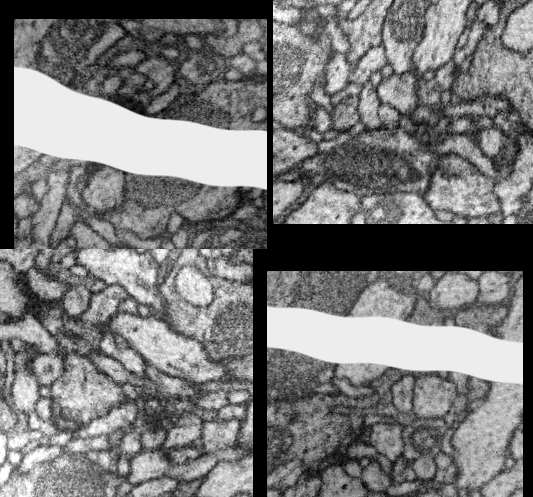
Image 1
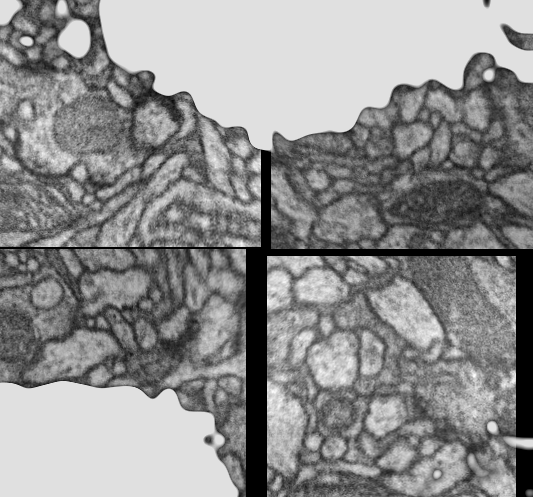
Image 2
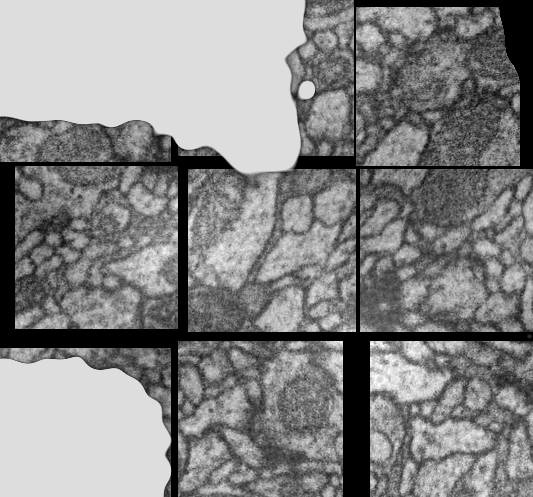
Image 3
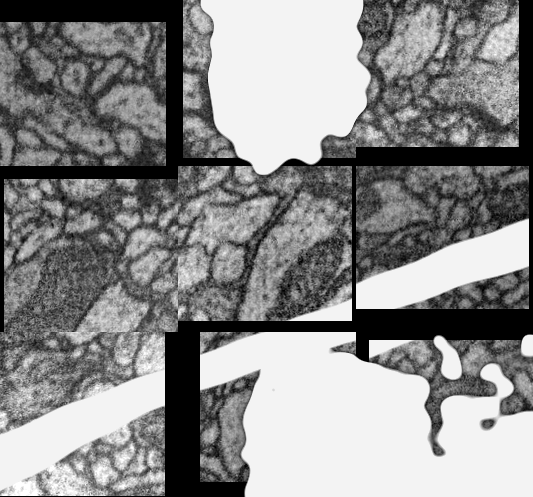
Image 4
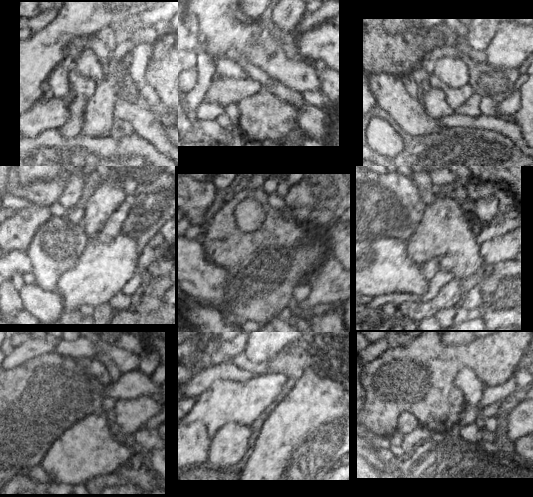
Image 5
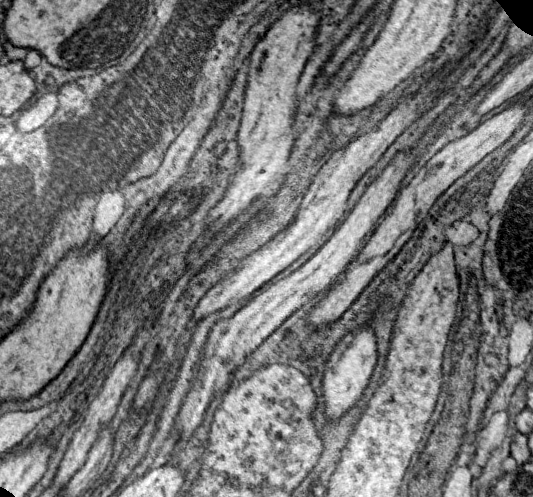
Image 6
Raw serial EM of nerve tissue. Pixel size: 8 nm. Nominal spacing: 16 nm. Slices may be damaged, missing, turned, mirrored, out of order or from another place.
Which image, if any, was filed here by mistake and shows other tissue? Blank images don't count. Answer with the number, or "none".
6

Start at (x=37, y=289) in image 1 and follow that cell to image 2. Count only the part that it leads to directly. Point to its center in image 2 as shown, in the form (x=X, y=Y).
(x=171, y=331)

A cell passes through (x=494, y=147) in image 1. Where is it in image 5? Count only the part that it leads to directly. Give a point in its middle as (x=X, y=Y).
(x=485, y=209)

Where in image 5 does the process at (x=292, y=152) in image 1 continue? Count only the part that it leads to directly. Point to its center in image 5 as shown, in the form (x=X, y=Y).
(x=273, y=332)

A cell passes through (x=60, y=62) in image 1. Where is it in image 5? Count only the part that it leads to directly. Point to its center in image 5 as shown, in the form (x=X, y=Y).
(x=304, y=437)

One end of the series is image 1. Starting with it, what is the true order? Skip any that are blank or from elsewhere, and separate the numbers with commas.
1, 2, 3, 4, 5

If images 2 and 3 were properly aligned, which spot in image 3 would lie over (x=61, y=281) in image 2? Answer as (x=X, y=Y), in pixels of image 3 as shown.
(x=392, y=457)

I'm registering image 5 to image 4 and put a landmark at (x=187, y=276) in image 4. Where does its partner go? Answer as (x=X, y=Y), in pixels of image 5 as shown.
(x=183, y=451)

